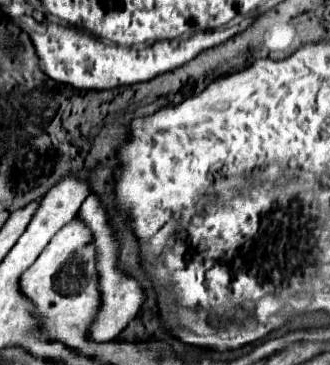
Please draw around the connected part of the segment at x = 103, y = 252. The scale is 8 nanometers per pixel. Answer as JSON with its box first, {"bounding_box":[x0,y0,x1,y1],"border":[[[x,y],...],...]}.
{"bounding_box":[77,195,143,343],"border":[[[89,195],[81,209],[77,211],[77,217],[81,223],[85,223],[89,229],[91,229],[91,235],[93,235],[93,245],[95,245],[95,259],[97,259],[97,275],[99,275],[99,311],[93,319],[93,323],[89,325],[87,329],[87,337],[95,343],[105,343],[105,341],[111,341],[121,329],[125,329],[125,325],[135,317],[135,313],[139,311],[141,303],[143,303],[143,291],[139,287],[139,283],[125,275],[119,267],[117,267],[117,241],[113,237],[113,231],[107,223],[107,213],[105,209],[101,207],[101,201],[97,199],[97,195]]]}

